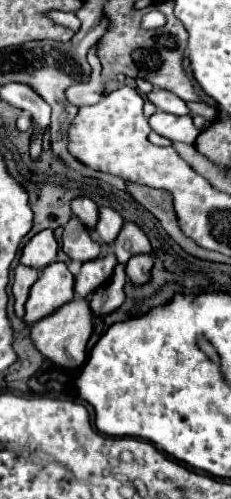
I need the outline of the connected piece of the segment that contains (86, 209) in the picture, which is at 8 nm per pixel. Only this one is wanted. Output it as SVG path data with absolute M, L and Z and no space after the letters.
M80 197L80 199L74 199L72 201L72 213L74 217L78 217L78 221L82 225L86 225L86 229L94 229L96 223L98 223L98 207L92 199L88 197Z

